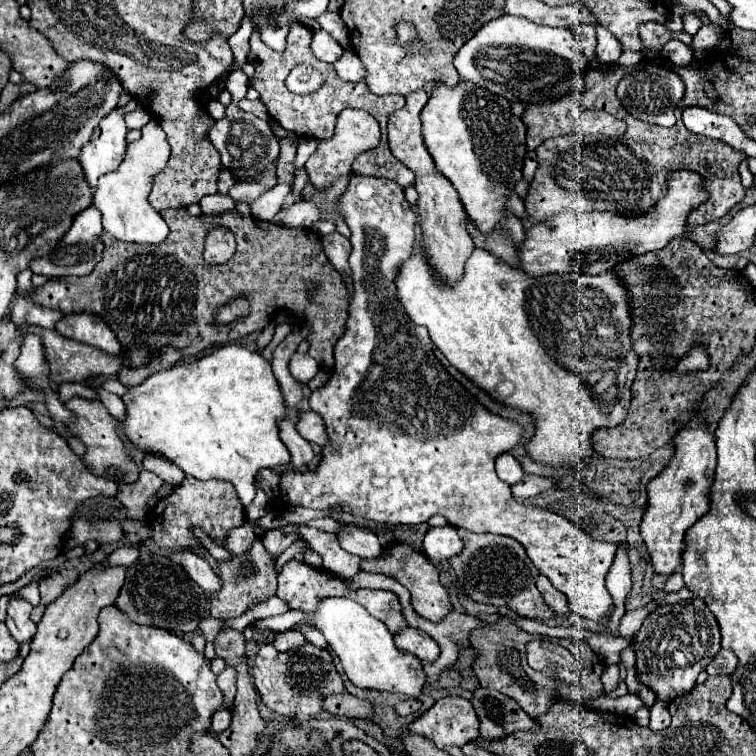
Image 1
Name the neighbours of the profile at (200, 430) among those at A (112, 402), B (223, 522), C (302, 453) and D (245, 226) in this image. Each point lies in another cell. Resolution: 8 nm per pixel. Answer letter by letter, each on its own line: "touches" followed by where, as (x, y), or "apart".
A: touches (124, 409)
B: touches (222, 480)
C: touches (282, 440)
D: touches (163, 370)

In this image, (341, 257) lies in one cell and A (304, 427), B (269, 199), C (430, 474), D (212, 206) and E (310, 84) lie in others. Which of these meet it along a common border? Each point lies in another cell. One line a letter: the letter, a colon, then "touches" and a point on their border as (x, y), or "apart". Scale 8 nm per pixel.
A: apart
B: apart
C: touches (349, 256)
D: apart
E: apart

